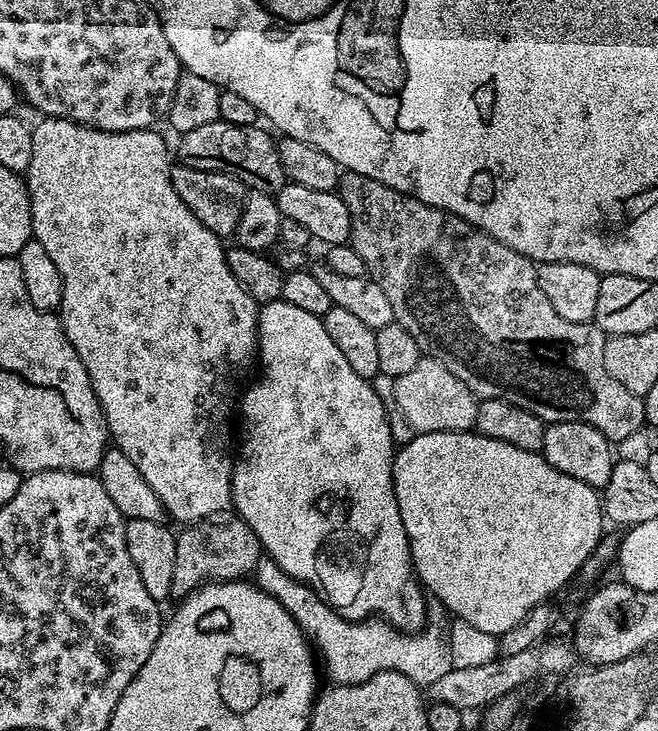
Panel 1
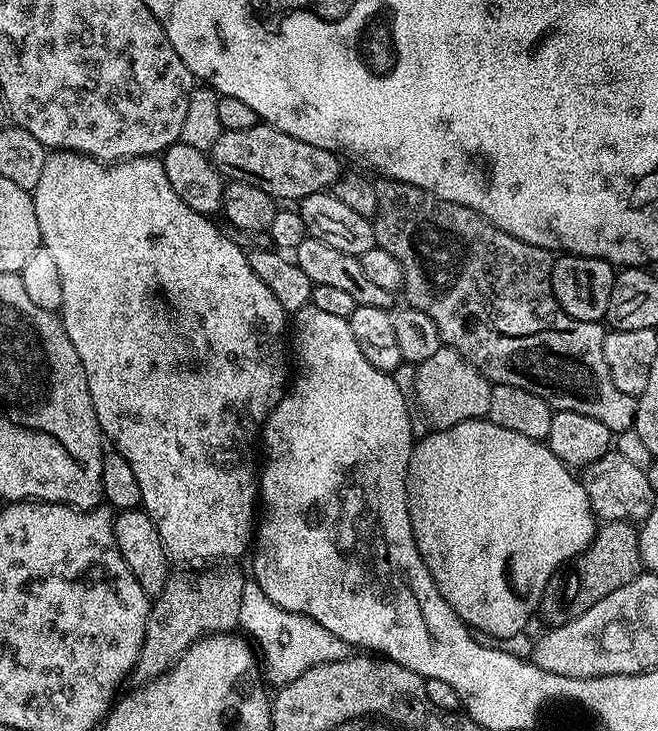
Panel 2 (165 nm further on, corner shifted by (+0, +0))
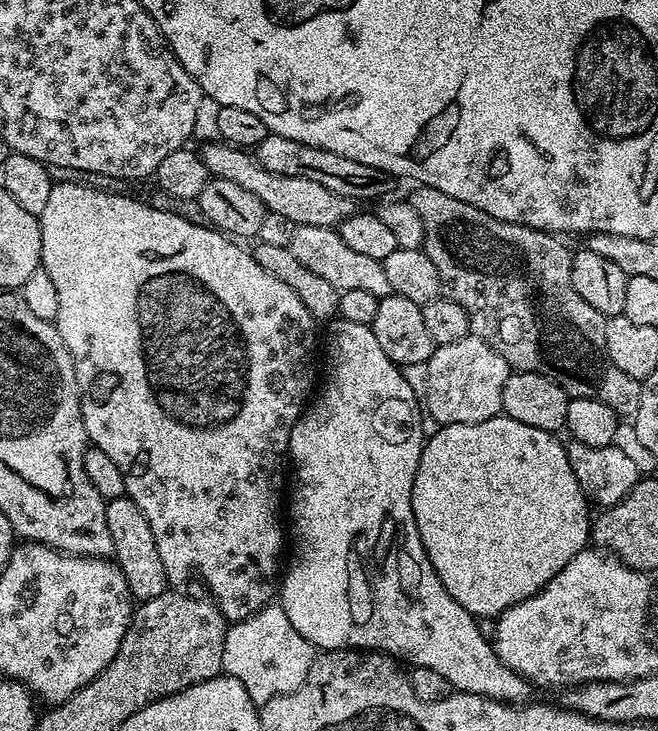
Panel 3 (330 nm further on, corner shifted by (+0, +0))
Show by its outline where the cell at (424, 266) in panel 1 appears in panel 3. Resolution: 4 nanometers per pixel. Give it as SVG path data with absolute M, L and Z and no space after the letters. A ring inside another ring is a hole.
M416 186L413 189L412 196L410 195L410 203L418 210L424 227L424 246L422 250L428 255L430 262L434 262L434 266L438 266L440 283L447 299L458 302L458 306L462 306L466 310L469 333L482 338L482 342L486 342L491 348L496 348L498 354L502 354L502 358L506 358L509 369L517 372L542 374L546 378L558 382L558 386L562 386L562 390L569 398L594 398L598 402L606 402L606 406L610 406L610 410L614 410L616 415L621 418L635 418L638 414L638 402L642 402L642 383L630 378L630 374L622 374L622 370L618 370L618 366L614 366L614 362L610 362L610 358L606 354L606 326L604 325L606 318L598 310L594 310L594 306L590 306L590 302L585 302L582 299L582 294L578 294L578 290L574 290L574 282L570 278L572 252L560 241L563 239L557 238L551 232L540 232L536 228L525 228L523 224L502 222L474 206L458 202L458 198L450 198L450 194L442 194L442 190L434 190L423 186Z

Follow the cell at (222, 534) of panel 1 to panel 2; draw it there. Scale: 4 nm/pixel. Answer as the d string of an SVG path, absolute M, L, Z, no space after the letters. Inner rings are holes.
M173 571L169 575L162 594L158 594L151 601L148 609L146 634L134 669L134 676L137 676L137 681L147 682L153 680L155 676L160 676L161 673L167 672L173 661L179 658L194 641L200 640L204 636L231 633L240 623L244 582L245 577L243 575L239 576L236 572L196 573Z

